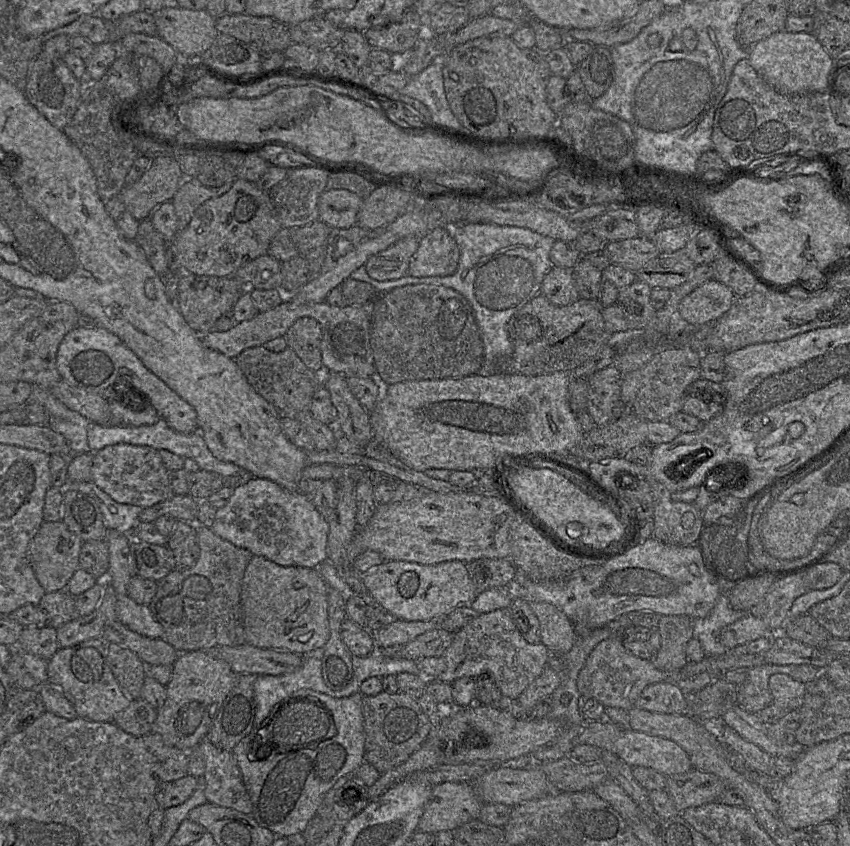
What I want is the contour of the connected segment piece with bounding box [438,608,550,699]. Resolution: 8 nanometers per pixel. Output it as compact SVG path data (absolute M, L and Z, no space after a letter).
M502 608L480 614L456 631L442 656L446 670L439 676L439 681L452 684L462 677L476 678L484 672L491 672L500 691L509 698L517 699L542 674L548 665L550 651L541 642L528 643L516 627L509 608Z

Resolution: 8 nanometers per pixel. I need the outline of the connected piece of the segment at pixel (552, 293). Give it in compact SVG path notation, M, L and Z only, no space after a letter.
M552 266L542 281L541 293L557 306L577 301L580 297L572 268Z

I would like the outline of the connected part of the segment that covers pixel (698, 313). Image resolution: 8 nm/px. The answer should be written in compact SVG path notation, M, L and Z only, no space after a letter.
M715 279L707 280L679 302L677 320L689 325L709 323L726 313L735 298L725 284Z

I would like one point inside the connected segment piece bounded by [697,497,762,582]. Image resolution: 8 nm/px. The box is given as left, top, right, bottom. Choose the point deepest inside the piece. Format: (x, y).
(723, 544)

